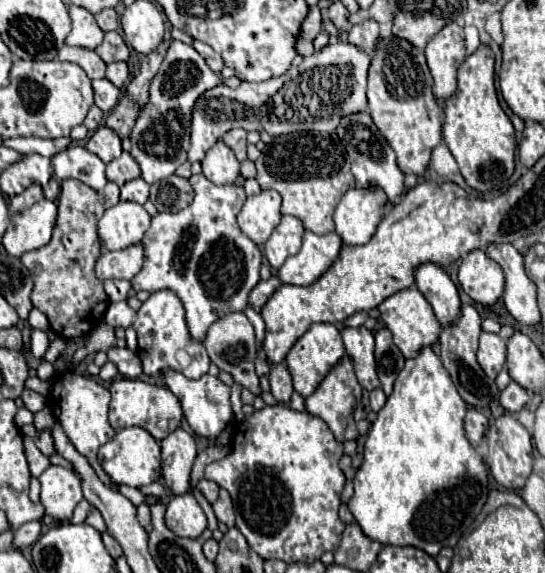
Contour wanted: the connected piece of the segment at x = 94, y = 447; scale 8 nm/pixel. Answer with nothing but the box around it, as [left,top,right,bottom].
[49,372,115,488]

